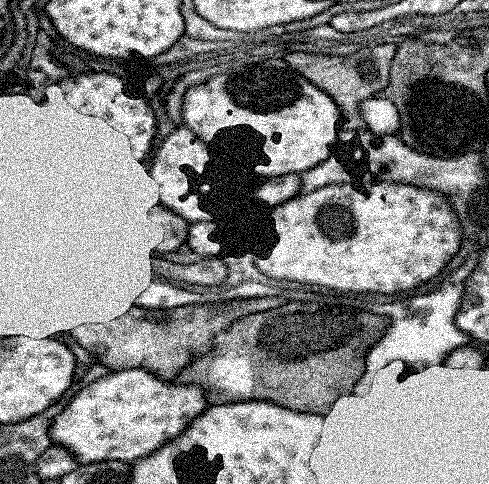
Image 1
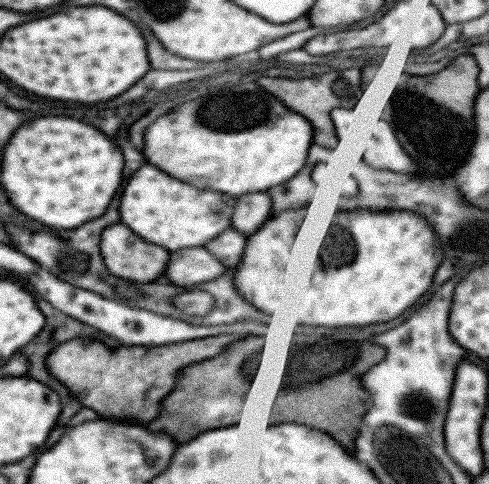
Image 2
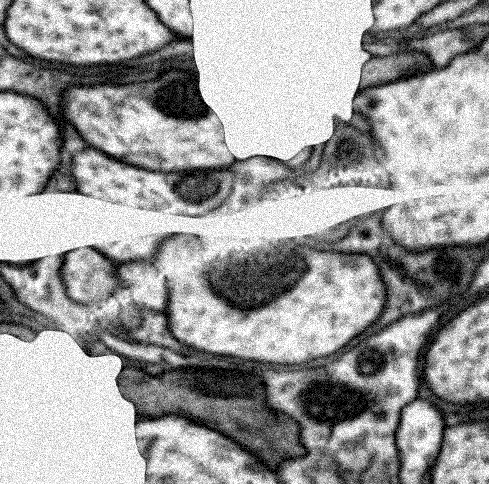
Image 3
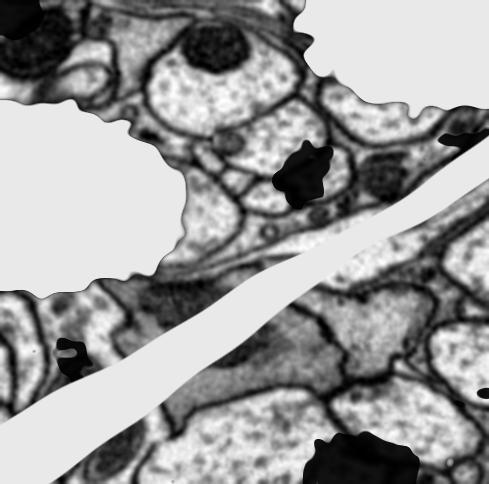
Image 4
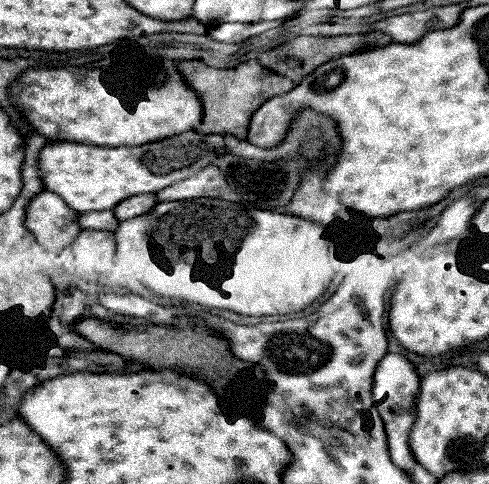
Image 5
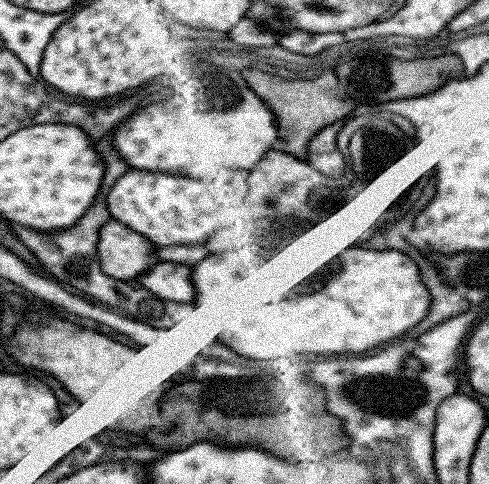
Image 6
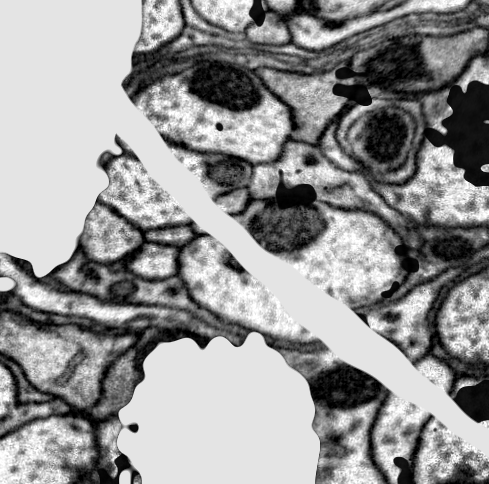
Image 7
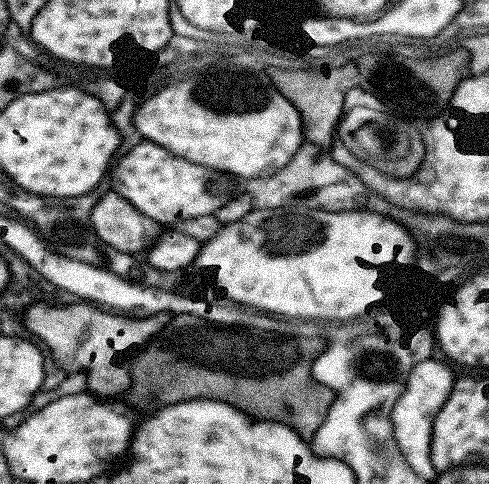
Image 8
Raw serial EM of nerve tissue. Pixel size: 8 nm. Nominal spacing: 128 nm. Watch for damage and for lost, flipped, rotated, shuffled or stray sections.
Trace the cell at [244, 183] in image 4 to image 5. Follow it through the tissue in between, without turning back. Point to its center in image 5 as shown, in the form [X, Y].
[105, 221]

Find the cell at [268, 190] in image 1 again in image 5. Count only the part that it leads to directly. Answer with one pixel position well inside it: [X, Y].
[135, 206]

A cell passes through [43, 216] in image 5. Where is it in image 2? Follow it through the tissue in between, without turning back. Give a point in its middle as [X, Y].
[128, 256]

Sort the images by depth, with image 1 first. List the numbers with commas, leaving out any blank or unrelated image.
1, 2, 4, 8, 7, 6, 3, 5

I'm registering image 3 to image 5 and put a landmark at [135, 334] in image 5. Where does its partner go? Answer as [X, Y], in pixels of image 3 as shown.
[149, 390]

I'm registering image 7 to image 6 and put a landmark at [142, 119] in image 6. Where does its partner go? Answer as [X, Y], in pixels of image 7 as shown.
[144, 88]

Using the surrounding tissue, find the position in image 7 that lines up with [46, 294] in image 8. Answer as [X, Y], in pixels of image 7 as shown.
[26, 315]

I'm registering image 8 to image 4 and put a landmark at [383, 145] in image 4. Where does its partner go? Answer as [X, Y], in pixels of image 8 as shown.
[73, 193]

